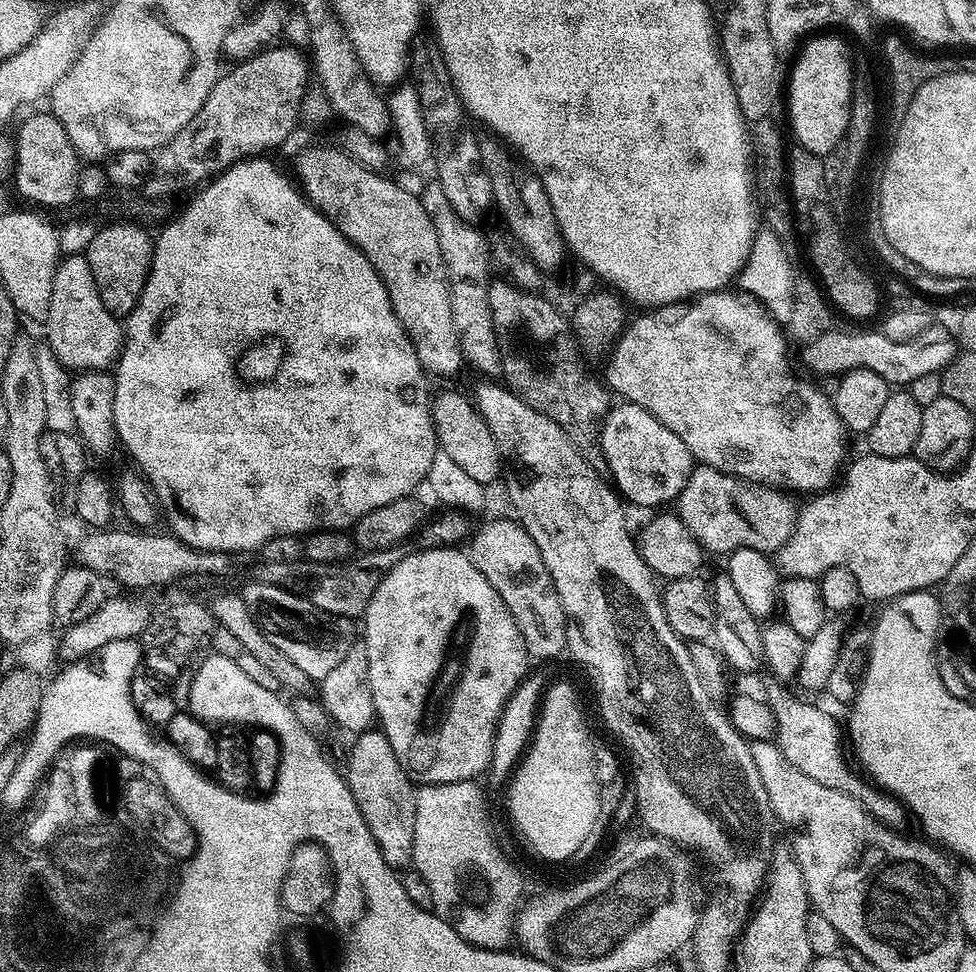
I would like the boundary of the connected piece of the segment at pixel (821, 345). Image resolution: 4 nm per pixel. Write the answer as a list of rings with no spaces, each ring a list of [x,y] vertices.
[[[933,326],[922,330],[918,338],[910,338],[910,342],[890,342],[879,330],[872,332],[836,332],[829,330],[821,334],[812,343],[805,343],[804,364],[819,374],[843,374],[855,368],[874,370],[878,378],[882,378],[889,386],[906,386],[914,382],[914,378],[931,372],[941,373],[944,367],[958,354],[958,340],[948,328]]]

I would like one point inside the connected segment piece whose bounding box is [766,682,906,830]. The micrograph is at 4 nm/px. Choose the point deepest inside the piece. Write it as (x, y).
(808, 736)

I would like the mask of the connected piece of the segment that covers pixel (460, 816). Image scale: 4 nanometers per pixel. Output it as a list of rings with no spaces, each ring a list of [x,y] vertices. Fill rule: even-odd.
[[[465,782],[462,784],[425,784],[416,788],[416,817],[414,818],[414,850],[412,851],[411,867],[422,878],[426,878],[426,886],[430,886],[430,898],[432,899],[431,911],[442,917],[447,924],[454,926],[458,934],[466,942],[470,942],[479,948],[490,948],[493,950],[502,950],[504,948],[504,939],[508,933],[508,912],[512,912],[512,900],[516,900],[516,888],[520,888],[520,880],[516,880],[516,872],[500,860],[500,852],[491,849],[491,841],[485,834],[482,827],[484,816],[480,816],[480,798],[476,796],[476,791],[481,785],[476,782]]]

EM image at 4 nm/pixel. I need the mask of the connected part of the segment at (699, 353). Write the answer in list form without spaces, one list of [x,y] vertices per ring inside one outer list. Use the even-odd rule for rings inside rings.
[[[739,290],[705,292],[703,296],[695,297],[691,304],[692,306],[686,309],[677,320],[659,320],[656,317],[659,315],[656,314],[640,314],[633,324],[631,321],[623,335],[617,339],[610,353],[610,359],[607,361],[607,363],[609,362],[607,387],[617,397],[620,395],[621,401],[642,406],[642,410],[654,414],[654,418],[658,418],[658,422],[662,422],[662,426],[670,426],[670,430],[674,430],[674,434],[678,434],[678,438],[682,438],[682,442],[686,442],[693,461],[710,466],[714,470],[722,470],[726,474],[738,477],[739,480],[747,480],[749,484],[783,490],[788,494],[793,494],[792,492],[819,494],[829,491],[837,483],[838,477],[845,467],[844,455],[848,452],[850,433],[838,418],[830,396],[815,383],[812,385],[810,381],[803,380],[792,369],[792,360],[788,357],[790,340],[785,329],[768,315],[764,304],[748,292]]]

